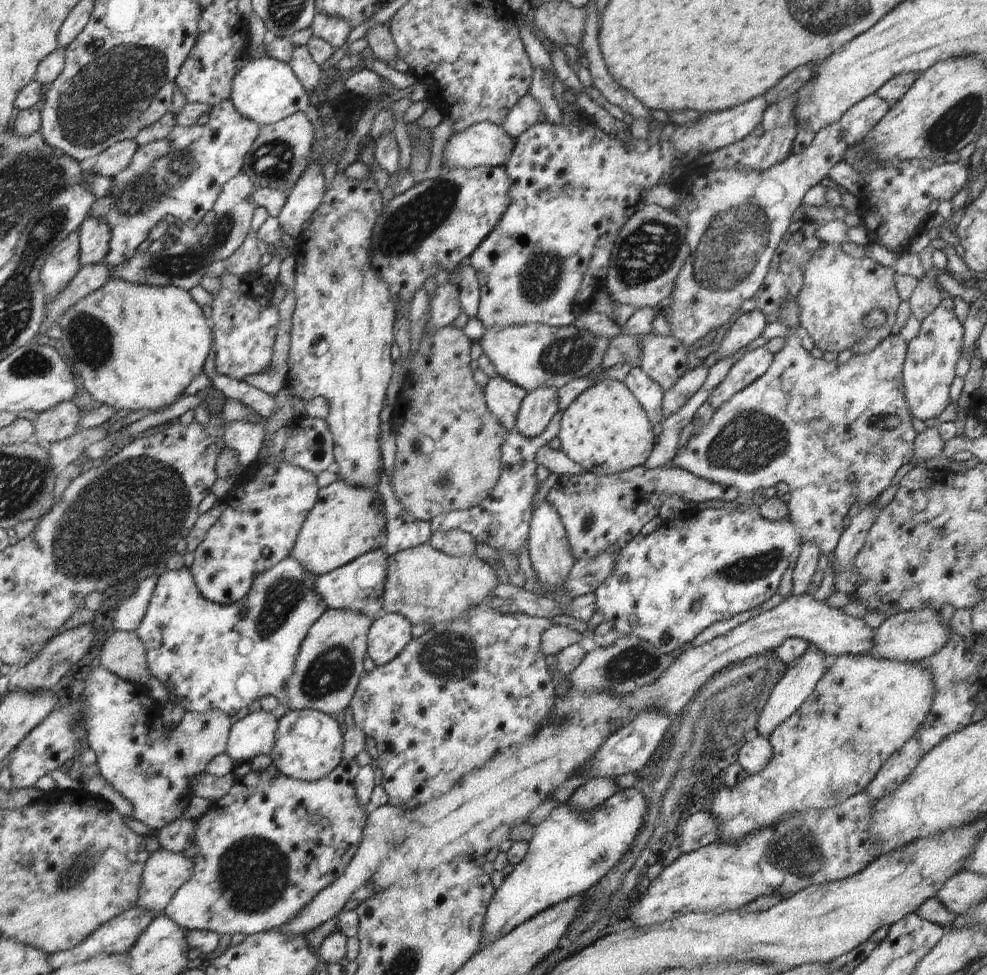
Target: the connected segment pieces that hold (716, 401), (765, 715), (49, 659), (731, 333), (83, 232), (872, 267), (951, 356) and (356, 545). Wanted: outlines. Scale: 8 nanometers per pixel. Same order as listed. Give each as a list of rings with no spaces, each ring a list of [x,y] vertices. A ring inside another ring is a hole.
[[[764,346],[746,352],[732,366],[726,378],[710,393],[708,401],[712,403],[714,408],[718,408],[733,394],[752,384],[768,370],[770,363],[773,361],[773,355]]]
[[[807,648],[804,654],[797,658],[792,664],[789,665],[789,670],[778,681],[774,688],[771,690],[767,703],[764,705],[763,711],[760,713],[758,720],[758,734],[770,734],[777,724],[792,716],[797,708],[812,694],[818,681],[824,676],[826,668],[825,653],[820,650],[812,650]]]
[[[91,623],[80,624],[77,627],[58,633],[53,639],[47,642],[47,645],[39,652],[39,655],[30,660],[17,671],[12,671],[8,682],[7,690],[10,691],[52,691],[55,684],[67,676],[71,666],[80,662],[88,654],[94,642],[96,631]]]
[[[758,309],[749,311],[741,315],[737,321],[730,327],[720,342],[718,349],[712,353],[717,361],[726,359],[744,346],[752,344],[758,338],[764,328],[766,328],[766,317]]]
[[[88,215],[79,226],[79,261],[81,266],[104,262],[109,253],[111,230],[108,223]]]
[[[821,241],[803,268],[803,285],[797,296],[802,333],[809,334],[815,346],[824,352],[852,350],[854,355],[863,355],[873,351],[892,334],[896,322],[896,310],[901,300],[894,274],[892,267],[880,265],[871,258],[850,256],[841,245]],[[874,308],[884,310],[887,321],[879,328],[867,329],[862,320]]]
[[[944,295],[944,298],[934,311],[921,321],[919,335],[907,342],[902,380],[905,386],[905,399],[912,417],[920,418],[923,421],[929,418],[938,418],[950,404],[949,390],[952,380],[957,375],[955,366],[962,355],[963,333],[963,325],[960,324],[954,313],[953,298]]]
[[[338,478],[329,486],[319,488],[317,495],[316,504],[303,522],[291,552],[291,557],[295,558],[305,569],[316,576],[325,575],[363,554],[380,549],[385,544],[385,522],[387,518],[382,499],[376,491],[360,485],[353,485]]]

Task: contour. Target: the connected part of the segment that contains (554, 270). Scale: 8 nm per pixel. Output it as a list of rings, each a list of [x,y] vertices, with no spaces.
[[[756,97],[735,107],[716,112],[701,114],[697,121],[691,125],[676,125],[675,123],[663,123],[654,119],[649,124],[649,135],[647,139],[637,139],[632,136],[631,141],[622,142],[615,136],[610,136],[603,132],[593,120],[587,117],[577,117],[568,109],[562,110],[562,120],[560,124],[553,125],[548,122],[538,123],[525,130],[516,138],[516,144],[512,151],[509,161],[505,164],[506,172],[511,180],[511,187],[508,191],[510,199],[507,211],[504,212],[496,228],[482,241],[482,244],[468,257],[468,264],[474,267],[479,282],[479,311],[478,320],[482,322],[486,329],[495,329],[501,331],[512,325],[529,325],[532,323],[542,323],[551,327],[563,327],[572,325],[572,322],[580,315],[588,311],[591,306],[591,298],[594,291],[604,288],[605,278],[611,263],[612,249],[614,241],[621,230],[625,227],[628,219],[636,214],[645,204],[643,201],[643,192],[649,191],[652,187],[658,185],[671,184],[672,174],[681,165],[696,165],[696,160],[706,153],[730,146],[738,141],[745,142],[750,138],[750,132],[762,122],[764,111],[768,108],[767,102],[762,97]]]

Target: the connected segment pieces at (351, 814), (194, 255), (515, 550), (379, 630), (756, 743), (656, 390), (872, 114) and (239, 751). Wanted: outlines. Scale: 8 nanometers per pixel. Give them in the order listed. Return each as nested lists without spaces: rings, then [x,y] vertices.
[[[356,759],[342,761],[328,776],[317,781],[299,781],[285,774],[282,774],[276,766],[269,765],[263,772],[251,771],[243,778],[236,778],[231,791],[212,802],[210,810],[201,816],[196,823],[196,840],[198,844],[198,856],[193,859],[193,873],[168,901],[162,914],[169,916],[176,921],[183,929],[190,931],[212,931],[220,936],[228,934],[246,934],[247,936],[261,933],[264,931],[274,931],[283,927],[285,924],[294,920],[303,909],[305,909],[319,892],[330,886],[339,876],[344,874],[352,857],[357,852],[360,841],[362,840],[363,830],[367,823],[367,816],[370,814],[369,806],[362,807],[358,804],[354,781],[360,766]]]
[[[240,172],[233,176],[221,188],[213,206],[214,220],[208,225],[208,232],[201,237],[195,251],[180,243],[177,237],[174,238],[171,246],[163,248],[157,253],[150,254],[144,246],[125,265],[116,268],[109,267],[111,278],[116,277],[136,284],[172,285],[185,291],[198,286],[201,284],[202,278],[208,276],[211,263],[226,260],[245,241],[248,230],[250,230],[252,215],[258,207],[253,201],[255,190],[256,186],[248,178],[248,175]]]
[[[561,412],[552,416],[549,425],[542,434],[534,438],[526,438],[518,432],[508,432],[507,439],[501,446],[501,469],[500,478],[496,486],[492,489],[490,496],[480,501],[479,505],[463,510],[450,511],[445,515],[435,516],[431,521],[431,532],[461,530],[473,536],[476,544],[484,544],[496,549],[506,548],[510,554],[519,556],[522,546],[527,543],[529,535],[530,519],[534,508],[530,507],[534,494],[538,492],[536,478],[537,462],[535,461],[537,452],[544,445],[559,436]]]
[[[398,613],[378,616],[367,634],[367,656],[376,665],[389,663],[412,640],[411,626],[411,622]]]
[[[756,737],[745,741],[737,754],[737,762],[746,770],[748,775],[762,772],[768,766],[774,753],[774,745],[768,739]]]
[[[632,366],[631,371],[628,372],[624,379],[624,384],[642,405],[651,424],[662,423],[663,390],[661,386],[654,382],[639,366]]]
[[[870,95],[851,106],[839,120],[848,146],[860,144],[865,134],[891,109],[892,102]]]
[[[260,709],[232,723],[224,753],[233,760],[234,766],[238,760],[252,761],[259,754],[271,756],[281,712]]]

